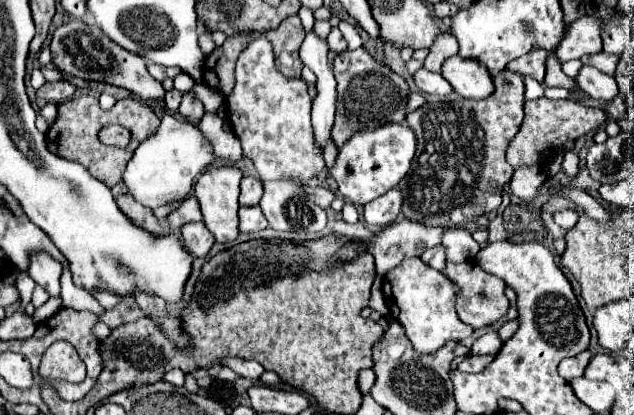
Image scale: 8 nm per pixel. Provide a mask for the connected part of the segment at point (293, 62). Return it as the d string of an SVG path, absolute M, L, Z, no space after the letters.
M297 16L285 18L277 30L265 34L267 40L273 44L275 52L275 66L281 74L289 78L301 78L301 60L299 60L299 46L303 42L303 28Z

